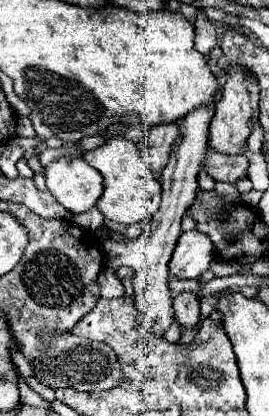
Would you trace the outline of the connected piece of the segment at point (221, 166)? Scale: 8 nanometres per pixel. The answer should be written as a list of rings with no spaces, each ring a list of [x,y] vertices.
[[[207,149],[201,169],[207,171],[207,175],[213,177],[215,181],[235,183],[235,181],[243,179],[245,173],[247,173],[247,157],[245,155],[223,157],[221,153],[217,153],[213,149]]]

